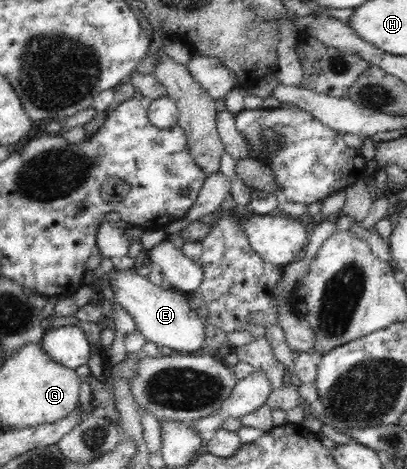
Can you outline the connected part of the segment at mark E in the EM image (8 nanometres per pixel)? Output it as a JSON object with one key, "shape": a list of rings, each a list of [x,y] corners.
{"shape":[[[110,270],[108,282],[114,291],[114,299],[134,318],[137,330],[146,341],[158,345],[159,348],[170,348],[176,353],[195,355],[201,352],[206,339],[206,328],[198,314],[190,308],[187,294],[154,285],[146,278],[140,278],[133,270]]]}

